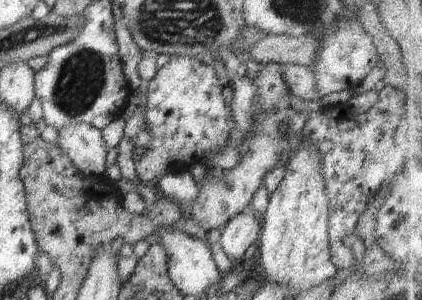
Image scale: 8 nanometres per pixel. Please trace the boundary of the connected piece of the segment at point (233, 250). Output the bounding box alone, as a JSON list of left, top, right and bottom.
[220,211,261,263]

